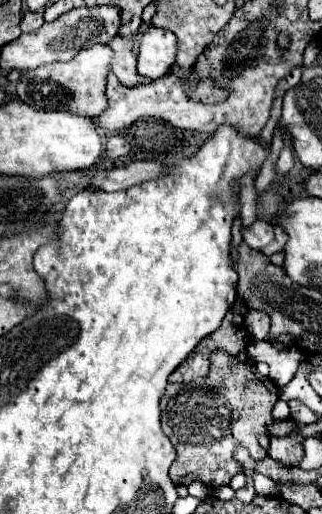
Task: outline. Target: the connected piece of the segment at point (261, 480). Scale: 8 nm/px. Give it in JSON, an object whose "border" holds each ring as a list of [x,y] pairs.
{"border":[[[255,473],[253,483],[257,494],[275,497],[280,496],[280,491],[276,483],[261,473]]]}

